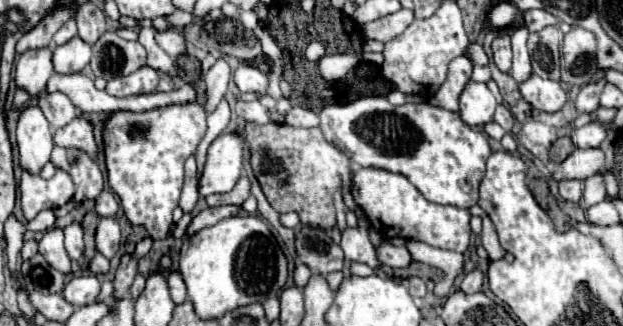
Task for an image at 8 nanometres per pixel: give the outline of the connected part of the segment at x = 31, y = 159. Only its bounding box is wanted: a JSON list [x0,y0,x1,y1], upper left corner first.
[17,106,53,174]

